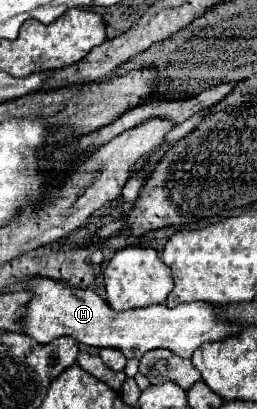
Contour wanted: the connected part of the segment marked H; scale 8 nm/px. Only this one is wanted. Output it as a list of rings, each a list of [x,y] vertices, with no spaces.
[[[33,275],[33,279],[25,279],[21,285],[29,293],[33,293],[33,297],[25,305],[19,325],[23,333],[37,343],[51,343],[57,337],[69,335],[77,339],[77,343],[85,343],[91,347],[121,349],[127,359],[141,359],[147,351],[159,347],[169,349],[179,357],[191,357],[203,341],[225,339],[227,335],[235,335],[239,331],[217,319],[209,303],[185,303],[171,309],[167,305],[149,305],[117,313],[95,291],[79,289],[65,281]]]

